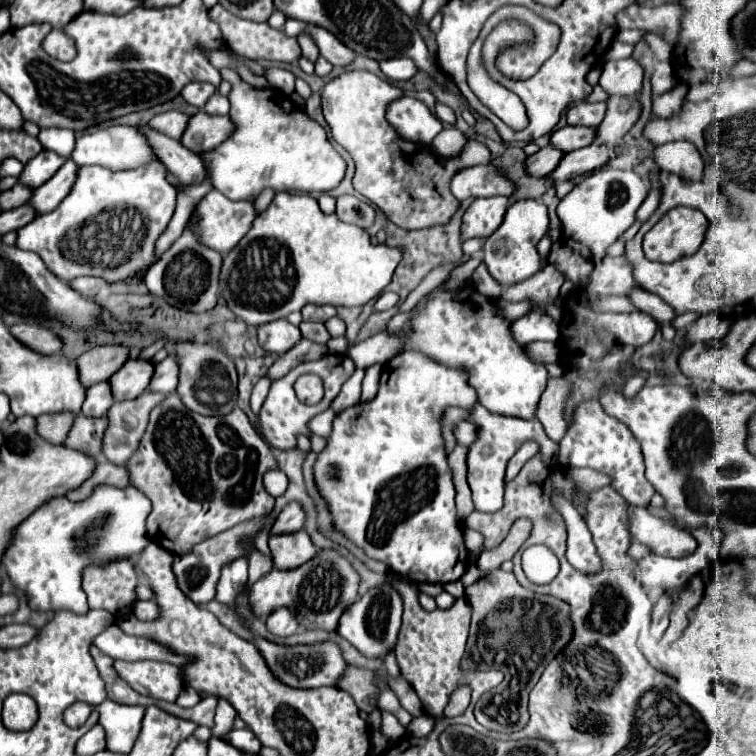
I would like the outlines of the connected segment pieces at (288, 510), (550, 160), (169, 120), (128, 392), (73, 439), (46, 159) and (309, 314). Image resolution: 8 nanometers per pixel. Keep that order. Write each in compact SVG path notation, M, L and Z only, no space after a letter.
M289 502L277 516L275 524L271 526L273 534L285 534L285 532L297 532L305 526L307 514L299 502Z
M553 146L541 148L537 154L527 158L527 172L531 176L547 176L551 174L551 170L555 170L555 166L559 166L563 156L565 152L561 152L559 148L553 148Z
M171 110L171 112L163 112L163 114L157 114L149 126L153 126L155 130L167 134L169 138L175 138L175 140L181 140L183 136L183 130L187 130L187 122L189 122L189 114L183 114L179 110Z
M141 358L127 360L125 366L109 378L115 400L117 402L119 400L133 400L139 394L147 392L153 370L155 370L155 364L151 364L149 360L141 360Z
M79 414L79 418L75 420L65 440L65 446L83 450L85 454L91 454L97 458L103 448L105 430L107 430L107 418L87 418Z
M43 150L33 160L29 160L29 164L25 166L19 182L29 186L29 188L39 188L41 184L45 184L59 170L59 166L63 166L65 160L67 158L59 156L57 152Z
M307 304L303 310L303 320L309 322L327 322L329 318L333 318L337 314L335 306L315 306L315 304Z

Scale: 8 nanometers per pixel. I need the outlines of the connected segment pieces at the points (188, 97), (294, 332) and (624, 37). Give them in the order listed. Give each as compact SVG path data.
M193 82L193 84L187 84L183 90L181 90L181 96L185 98L185 102L197 106L197 108L203 108L205 102L209 100L209 96L215 92L217 88L213 84L201 84L201 82Z
M275 320L275 322L263 324L257 328L257 332L259 332L261 348L275 354L283 354L291 350L301 340L299 328L289 324L287 320Z
M626 29L624 31L618 30L617 33L615 34L615 40L635 45L637 44L637 42L639 42L640 39L644 37L646 33L649 32L646 31L644 33L640 33L639 30L629 30L629 29Z

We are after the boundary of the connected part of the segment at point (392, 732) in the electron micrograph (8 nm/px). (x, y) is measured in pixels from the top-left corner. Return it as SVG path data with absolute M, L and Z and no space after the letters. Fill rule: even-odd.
M381 712L383 714L383 724L381 724L381 732L391 738L391 740L397 740L401 736L405 736L407 728L399 724L399 720L391 714L391 712Z

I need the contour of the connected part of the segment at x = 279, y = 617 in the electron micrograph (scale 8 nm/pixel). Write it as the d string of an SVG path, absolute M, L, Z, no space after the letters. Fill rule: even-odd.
M279 608L269 614L267 628L277 636L291 636L299 628L299 622L291 608Z

